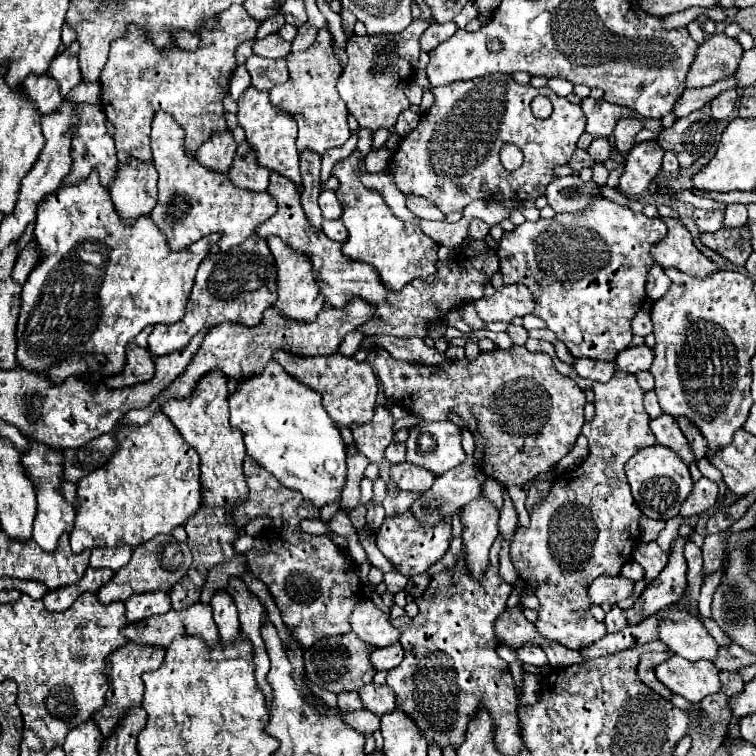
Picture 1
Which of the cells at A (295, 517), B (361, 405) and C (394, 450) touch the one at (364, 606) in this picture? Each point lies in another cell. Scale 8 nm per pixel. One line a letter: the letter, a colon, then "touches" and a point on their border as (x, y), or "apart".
A: touches (352, 612)
B: apart
C: apart

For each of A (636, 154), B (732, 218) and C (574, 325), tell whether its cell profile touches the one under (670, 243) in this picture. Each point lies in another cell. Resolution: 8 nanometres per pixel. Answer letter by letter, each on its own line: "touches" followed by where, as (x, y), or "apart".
A: apart
B: apart
C: touches (660, 240)

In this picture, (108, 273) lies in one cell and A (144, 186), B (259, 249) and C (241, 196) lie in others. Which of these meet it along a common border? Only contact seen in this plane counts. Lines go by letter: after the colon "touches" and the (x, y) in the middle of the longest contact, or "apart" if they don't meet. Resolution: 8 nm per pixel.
A: touches (117, 212)
B: touches (188, 296)
C: touches (167, 239)

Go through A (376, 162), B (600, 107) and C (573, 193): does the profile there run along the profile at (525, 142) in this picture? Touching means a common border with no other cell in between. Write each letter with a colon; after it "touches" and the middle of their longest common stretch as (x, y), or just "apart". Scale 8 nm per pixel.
A: touches (391, 159)
B: touches (584, 115)
C: touches (547, 185)

